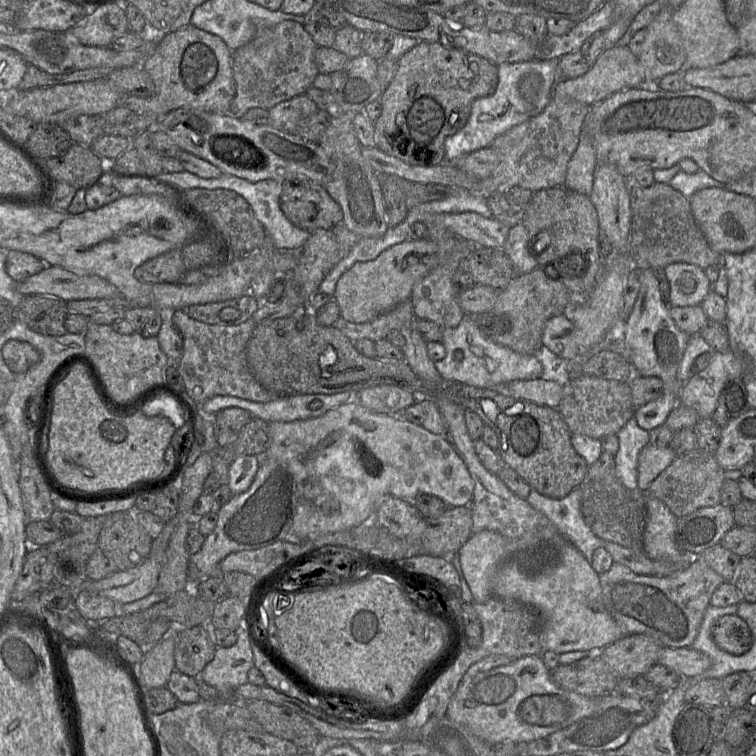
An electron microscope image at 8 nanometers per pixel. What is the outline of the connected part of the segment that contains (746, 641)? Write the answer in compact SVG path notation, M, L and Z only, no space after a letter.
M737 615L719 618L712 627L712 638L721 650L734 656L741 656L752 647L751 630Z

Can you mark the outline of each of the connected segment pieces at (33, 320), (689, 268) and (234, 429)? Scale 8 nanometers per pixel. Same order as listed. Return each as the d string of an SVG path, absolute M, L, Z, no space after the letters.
M50 294L25 295L17 307L17 317L32 331L44 336L66 334L67 302Z
M671 263L664 268L670 294L669 307L701 305L712 290L704 269L694 264Z
M229 407L217 412L215 414L217 448L233 443L251 418L248 411L238 407Z

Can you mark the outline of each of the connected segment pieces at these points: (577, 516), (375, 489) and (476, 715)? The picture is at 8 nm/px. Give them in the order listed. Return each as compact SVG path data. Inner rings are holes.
M579 486L563 499L552 499L531 489L526 501L543 513L591 563L594 551L604 547L607 541L597 537L586 525L581 512L581 499Z
M356 399L351 400L337 408L329 410L324 415L307 420L297 420L293 422L270 422L269 423L269 446L265 451L262 458L271 458L279 463L285 465L285 467L291 473L295 484L295 509L292 518L292 525L290 528L291 539L297 541L307 541L309 539L315 539L316 537L323 536L329 533L336 533L346 529L351 529L368 522L375 522L375 514L378 507L378 500L384 495L392 495L398 499L413 502L415 498L421 494L433 495L443 500L449 507L469 506L472 501L474 492L474 481L467 469L467 466L459 455L455 452L453 447L447 441L444 435L433 434L430 431L424 429L421 426L417 426L399 415L380 414L373 412L364 406L362 406ZM359 452L366 456L367 462L372 466L367 465L366 460L363 461L359 458Z
M529 655L472 678L462 678L445 716L491 745L502 741L526 743L590 716L597 708L598 699L560 688L552 680L541 655Z

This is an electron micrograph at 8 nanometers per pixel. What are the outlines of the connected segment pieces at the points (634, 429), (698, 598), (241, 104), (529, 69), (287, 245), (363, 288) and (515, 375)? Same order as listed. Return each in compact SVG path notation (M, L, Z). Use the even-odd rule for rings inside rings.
M631 418L617 433L619 449L614 456L616 476L628 489L638 489L638 458L642 449L649 444L649 432L642 429L636 419Z
M701 558L687 567L667 577L639 575L628 567L614 562L611 568L599 576L602 597L606 610L616 622L626 629L626 635L644 634L668 648L690 648L696 639L704 613L710 605L710 599L714 591L725 580L722 576L711 569Z
M285 20L273 29L274 36L270 42L254 44L252 39L233 52L235 97L228 114L234 118L242 118L251 108L269 110L283 101L305 94L319 74L315 63L318 46L302 24Z
M558 59L498 65L498 84L495 91L488 96L476 99L465 126L445 139L445 162L443 163L455 162L465 154L489 147L497 136L537 116L548 105L558 77Z
M186 170L175 173L162 172L155 174L159 179L162 179L179 190L191 188L205 189L228 189L241 195L251 206L255 217L264 225L267 235L272 239L274 247L281 251L298 252L306 240L310 232L296 227L284 215L280 208L279 200L282 192L282 182L272 179L260 180L257 182L249 182L248 180L229 175L222 174L218 178L201 178Z
M407 239L384 250L373 260L354 263L340 276L335 287L333 299L339 306L340 316L354 323L365 323L375 319L409 299L413 286L426 277L438 263L438 245L423 239Z
M465 313L458 326L442 328L445 358L435 362L443 380L478 388L493 388L513 380L541 378L543 366L537 356L522 355L490 340L480 329L477 319Z

